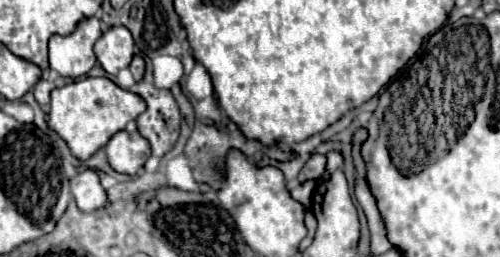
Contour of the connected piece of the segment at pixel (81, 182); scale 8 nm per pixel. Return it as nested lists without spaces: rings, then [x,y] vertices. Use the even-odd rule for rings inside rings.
[[[85,169],[71,179],[71,193],[81,211],[95,211],[107,203],[105,189],[101,187],[99,175],[93,169]]]

